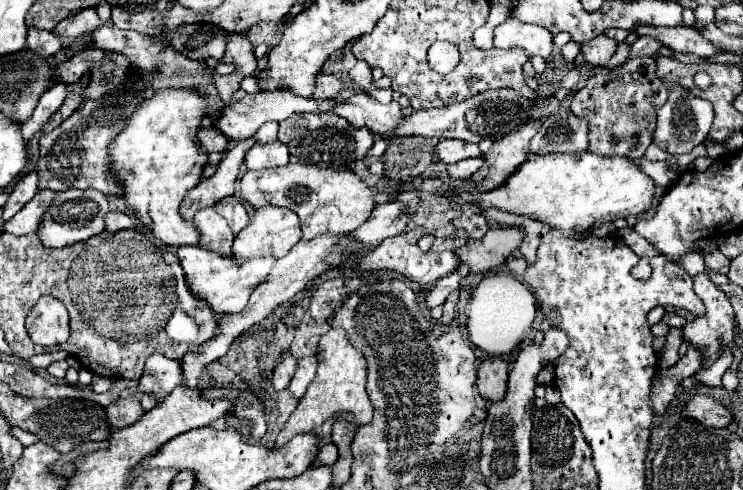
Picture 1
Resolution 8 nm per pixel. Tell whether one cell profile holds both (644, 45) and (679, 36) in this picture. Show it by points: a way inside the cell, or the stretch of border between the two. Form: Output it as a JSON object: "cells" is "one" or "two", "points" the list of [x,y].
{"cells":"two","points":[[638,36],[649,36],[657,38],[659,41],[661,41],[661,43],[664,43],[666,46]]}

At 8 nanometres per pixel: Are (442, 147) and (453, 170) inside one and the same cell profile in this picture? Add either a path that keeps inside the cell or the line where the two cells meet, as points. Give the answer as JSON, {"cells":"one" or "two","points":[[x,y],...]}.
{"cells":"two","points":[[447,166],[458,163],[459,161],[465,159],[483,156]]}

